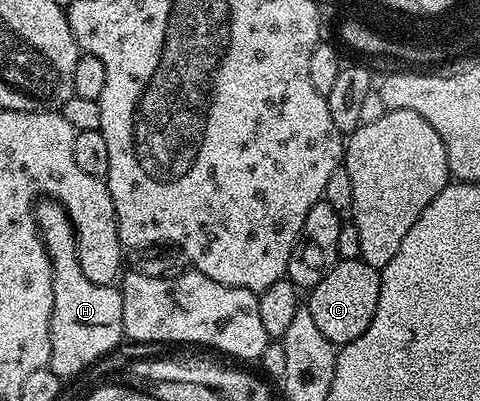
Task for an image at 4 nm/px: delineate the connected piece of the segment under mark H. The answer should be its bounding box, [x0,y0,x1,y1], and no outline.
[34,199,124,379]

